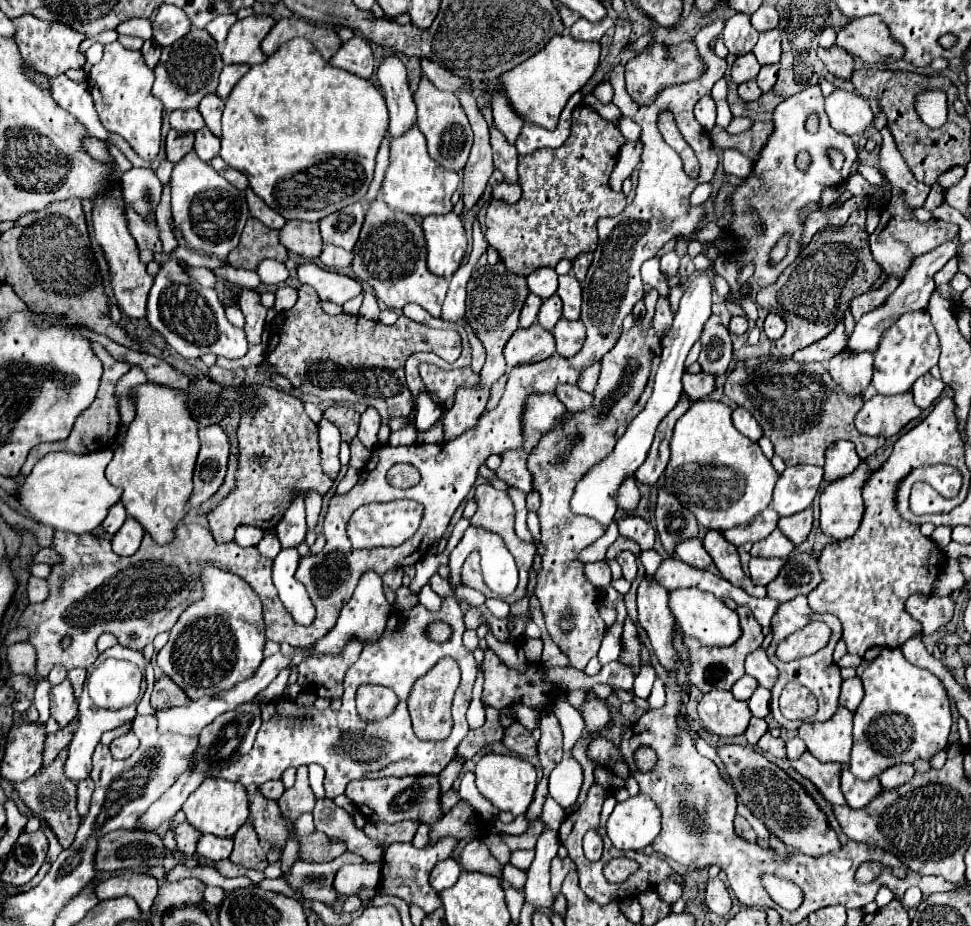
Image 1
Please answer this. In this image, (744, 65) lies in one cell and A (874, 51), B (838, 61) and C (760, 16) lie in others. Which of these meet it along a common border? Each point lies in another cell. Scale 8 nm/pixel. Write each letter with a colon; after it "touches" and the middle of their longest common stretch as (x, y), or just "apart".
A: apart
B: apart
C: apart

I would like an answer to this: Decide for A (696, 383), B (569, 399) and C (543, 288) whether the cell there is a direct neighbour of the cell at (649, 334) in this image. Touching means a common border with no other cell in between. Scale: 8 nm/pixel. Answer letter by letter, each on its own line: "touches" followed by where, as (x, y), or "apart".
A: apart
B: touches (584, 408)
C: apart

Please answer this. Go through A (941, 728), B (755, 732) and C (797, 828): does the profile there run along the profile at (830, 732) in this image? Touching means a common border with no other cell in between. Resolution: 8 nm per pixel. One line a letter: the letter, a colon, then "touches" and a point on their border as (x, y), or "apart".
A: touches (852, 739)
B: apart
C: apart

